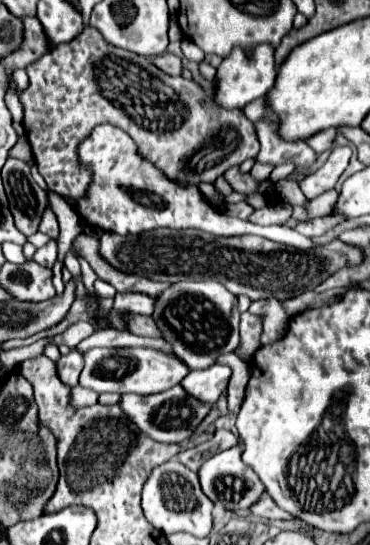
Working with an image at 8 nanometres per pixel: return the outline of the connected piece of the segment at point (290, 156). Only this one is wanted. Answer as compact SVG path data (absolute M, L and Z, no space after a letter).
M266 119L256 123L256 133L260 139L260 153L256 161L260 163L270 163L274 167L282 163L294 163L296 167L306 167L316 163L318 159L316 151L308 147L304 141L278 141L278 137L274 137L274 125L270 125L270 121Z

